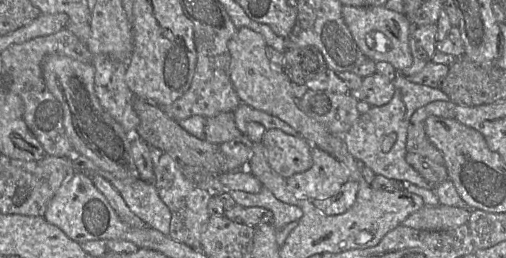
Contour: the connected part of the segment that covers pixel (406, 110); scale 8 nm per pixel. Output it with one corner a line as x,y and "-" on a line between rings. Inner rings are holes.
401,73
397,74
393,80
393,85
395,93
389,103
383,106
371,107
360,115
346,134
335,136
345,143
349,153
356,160
362,161
375,175
382,175
388,179
398,180
405,184
413,184
424,189
431,189
437,195
440,205
460,207
470,211
470,213
477,210
463,201
451,180
445,180
433,186
406,162
407,133
413,113
433,101
448,101
449,97
440,88
431,88
426,85
413,83
-
390,133
397,134
396,142
388,152
383,152
381,149
382,142

